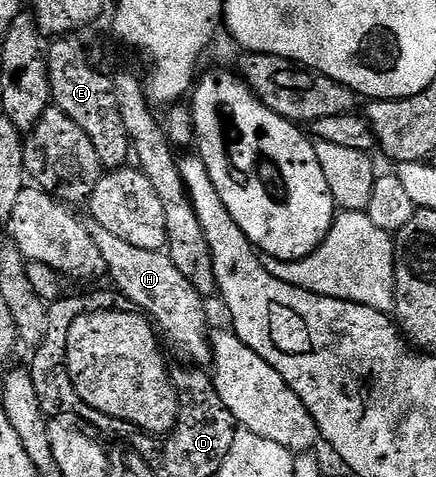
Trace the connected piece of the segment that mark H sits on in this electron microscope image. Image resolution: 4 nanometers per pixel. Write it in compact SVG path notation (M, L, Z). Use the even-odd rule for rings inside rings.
M96 226L93 231L91 231L90 237L94 243L95 253L98 255L98 258L98 253L100 253L100 258L102 261L104 261L104 266L106 269L108 269L108 274L110 277L112 277L113 284L116 285L117 288L120 289L121 292L124 293L125 296L128 297L134 305L137 306L137 308L135 307L135 309L139 311L141 315L147 316L149 319L151 319L151 321L154 323L155 329L159 331L159 333L163 335L164 338L165 336L168 337L169 344L172 345L173 348L176 349L177 352L185 358L186 361L197 362L198 365L206 365L207 367L209 363L213 361L213 355L212 343L210 341L210 329L208 330L208 314L206 311L204 311L204 303L206 303L205 299L202 297L202 295L199 294L198 291L193 289L193 287L191 286L191 282L188 281L182 273L178 272L178 268L176 268L175 264L172 263L169 255L164 252L152 253L146 252L145 250L142 250L140 248L134 248L133 246L126 244L124 240L118 240L118 236L110 236L110 232L106 232L106 228L102 228L101 226Z

